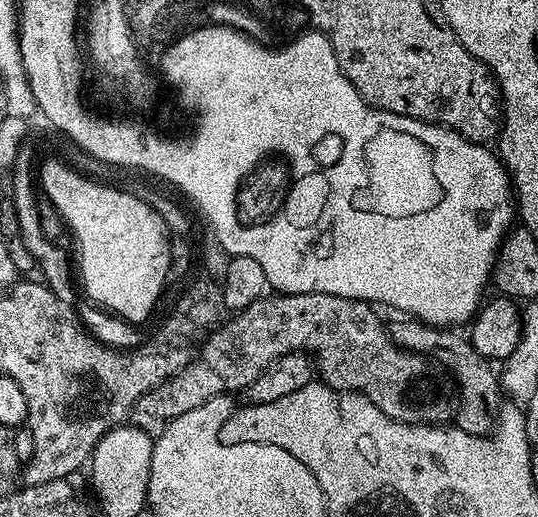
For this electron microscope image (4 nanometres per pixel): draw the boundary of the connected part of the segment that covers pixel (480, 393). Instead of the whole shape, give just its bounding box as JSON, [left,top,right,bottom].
[386,319,502,437]

